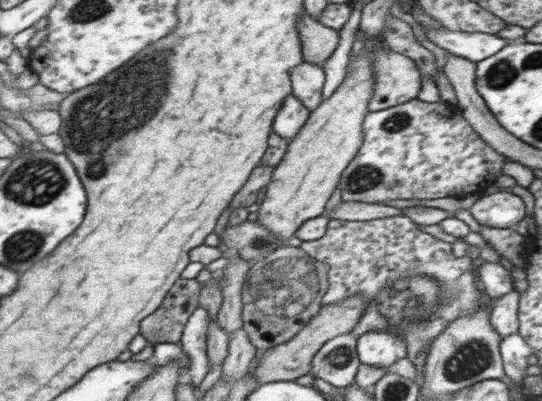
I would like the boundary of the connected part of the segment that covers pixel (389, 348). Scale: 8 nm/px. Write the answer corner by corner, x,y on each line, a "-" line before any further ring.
376,330
366,332
356,339
358,359
366,366
374,368
388,368
394,361
404,358
406,349
404,343
386,333

